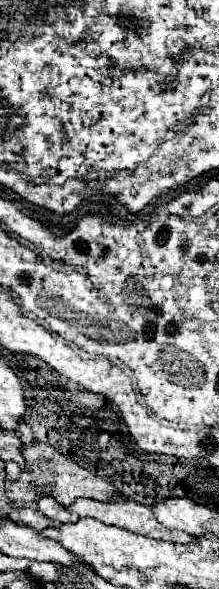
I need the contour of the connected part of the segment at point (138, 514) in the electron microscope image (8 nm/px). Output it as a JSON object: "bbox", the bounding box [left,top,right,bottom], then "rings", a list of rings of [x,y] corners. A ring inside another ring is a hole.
{"bbox":[71,499,193,543],"rings":[[[77,499],[71,507],[71,513],[77,513],[79,517],[93,517],[103,521],[105,525],[117,525],[123,529],[131,529],[133,533],[151,537],[151,539],[163,539],[163,541],[177,541],[177,543],[191,543],[193,535],[167,529],[157,519],[153,519],[153,511],[149,511],[147,505],[135,503],[135,501],[117,501],[117,503],[105,503],[105,501],[93,501],[93,499]]]}

